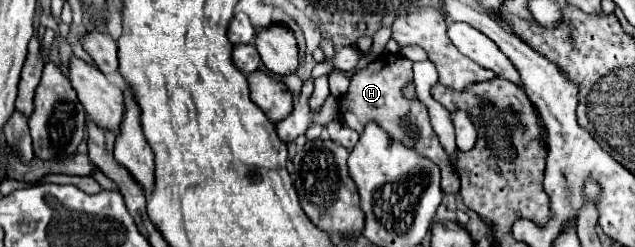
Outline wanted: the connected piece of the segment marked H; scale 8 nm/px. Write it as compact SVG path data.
M382 53L378 59L372 61L368 67L354 73L348 93L338 99L340 101L340 117L344 119L344 123L348 127L352 127L358 133L362 133L362 129L370 121L378 123L392 141L402 141L404 145L410 145L410 149L418 149L418 153L422 153L422 157L434 161L440 167L444 193L452 193L452 195L460 193L458 175L456 175L454 167L450 165L448 153L444 151L442 143L438 141L436 131L432 129L428 107L418 97L408 99L402 93L402 89L412 83L412 65L414 63L410 59L406 61L406 57L400 53Z

